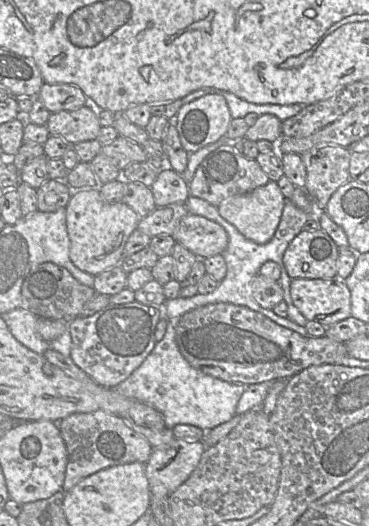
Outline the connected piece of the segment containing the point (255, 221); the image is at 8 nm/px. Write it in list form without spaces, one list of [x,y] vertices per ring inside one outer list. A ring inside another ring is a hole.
[[[270,180],[251,192],[224,199],[217,209],[219,214],[234,225],[247,239],[257,244],[264,244],[273,237],[279,225],[285,202],[286,198],[277,181]]]

